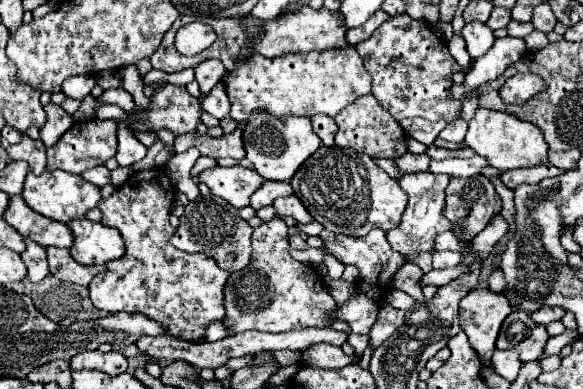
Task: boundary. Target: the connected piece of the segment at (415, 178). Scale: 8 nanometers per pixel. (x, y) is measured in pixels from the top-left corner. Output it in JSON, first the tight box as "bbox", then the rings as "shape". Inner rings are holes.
{"bbox":[386,171,452,255],"shape":[[[420,171],[420,173],[404,173],[400,177],[400,187],[408,187],[408,205],[406,211],[402,213],[402,221],[396,229],[386,233],[386,239],[394,251],[400,255],[418,255],[422,251],[430,251],[434,247],[434,239],[442,231],[450,231],[452,223],[444,217],[444,207],[446,207],[446,187],[448,187],[450,177],[448,175],[436,175],[430,171]]]}

